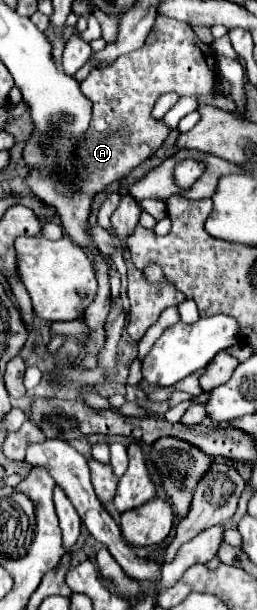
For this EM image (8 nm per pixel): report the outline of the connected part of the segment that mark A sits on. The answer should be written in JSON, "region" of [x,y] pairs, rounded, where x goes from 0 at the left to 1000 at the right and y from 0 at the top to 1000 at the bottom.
{"region":[[[607,28],[599,34],[607,64],[599,70],[560,74],[553,80],[475,90],[428,107],[420,113],[374,113],[358,116],[335,133],[311,136],[311,146],[342,166],[358,166],[358,198],[342,208],[342,218],[327,218],[311,238],[304,238],[304,261],[327,270],[327,277],[304,280],[296,297],[296,316],[280,323],[257,323],[249,300],[226,297],[218,287],[171,287],[156,277],[117,277],[101,287],[101,300],[125,310],[140,323],[156,323],[179,336],[202,336],[226,343],[226,352],[241,359],[241,372],[272,385],[280,395],[296,395],[311,405],[335,405],[366,415],[366,444],[381,454],[381,480],[358,500],[327,510],[327,523],[342,530],[350,543],[350,562],[342,562],[342,582],[327,585],[327,595],[342,605],[374,605],[374,575],[405,566],[405,530],[428,510],[428,464],[412,448],[412,428],[405,418],[389,418],[342,392],[342,382],[327,372],[342,372],[342,352],[350,352],[350,333],[358,323],[397,313],[436,297],[475,293],[498,287],[529,270],[545,270],[560,261],[576,261],[599,248],[623,244],[638,228],[654,225],[661,211],[638,208],[630,198],[607,198],[591,192],[599,166],[654,149],[677,149],[693,156],[778,156],[786,169],[848,172],[872,182],[911,182],[911,166],[895,159],[840,159],[833,139],[833,87],[817,74],[763,61],[763,54],[739,48],[739,41],[716,41],[708,34],[677,34],[661,28]]]}

